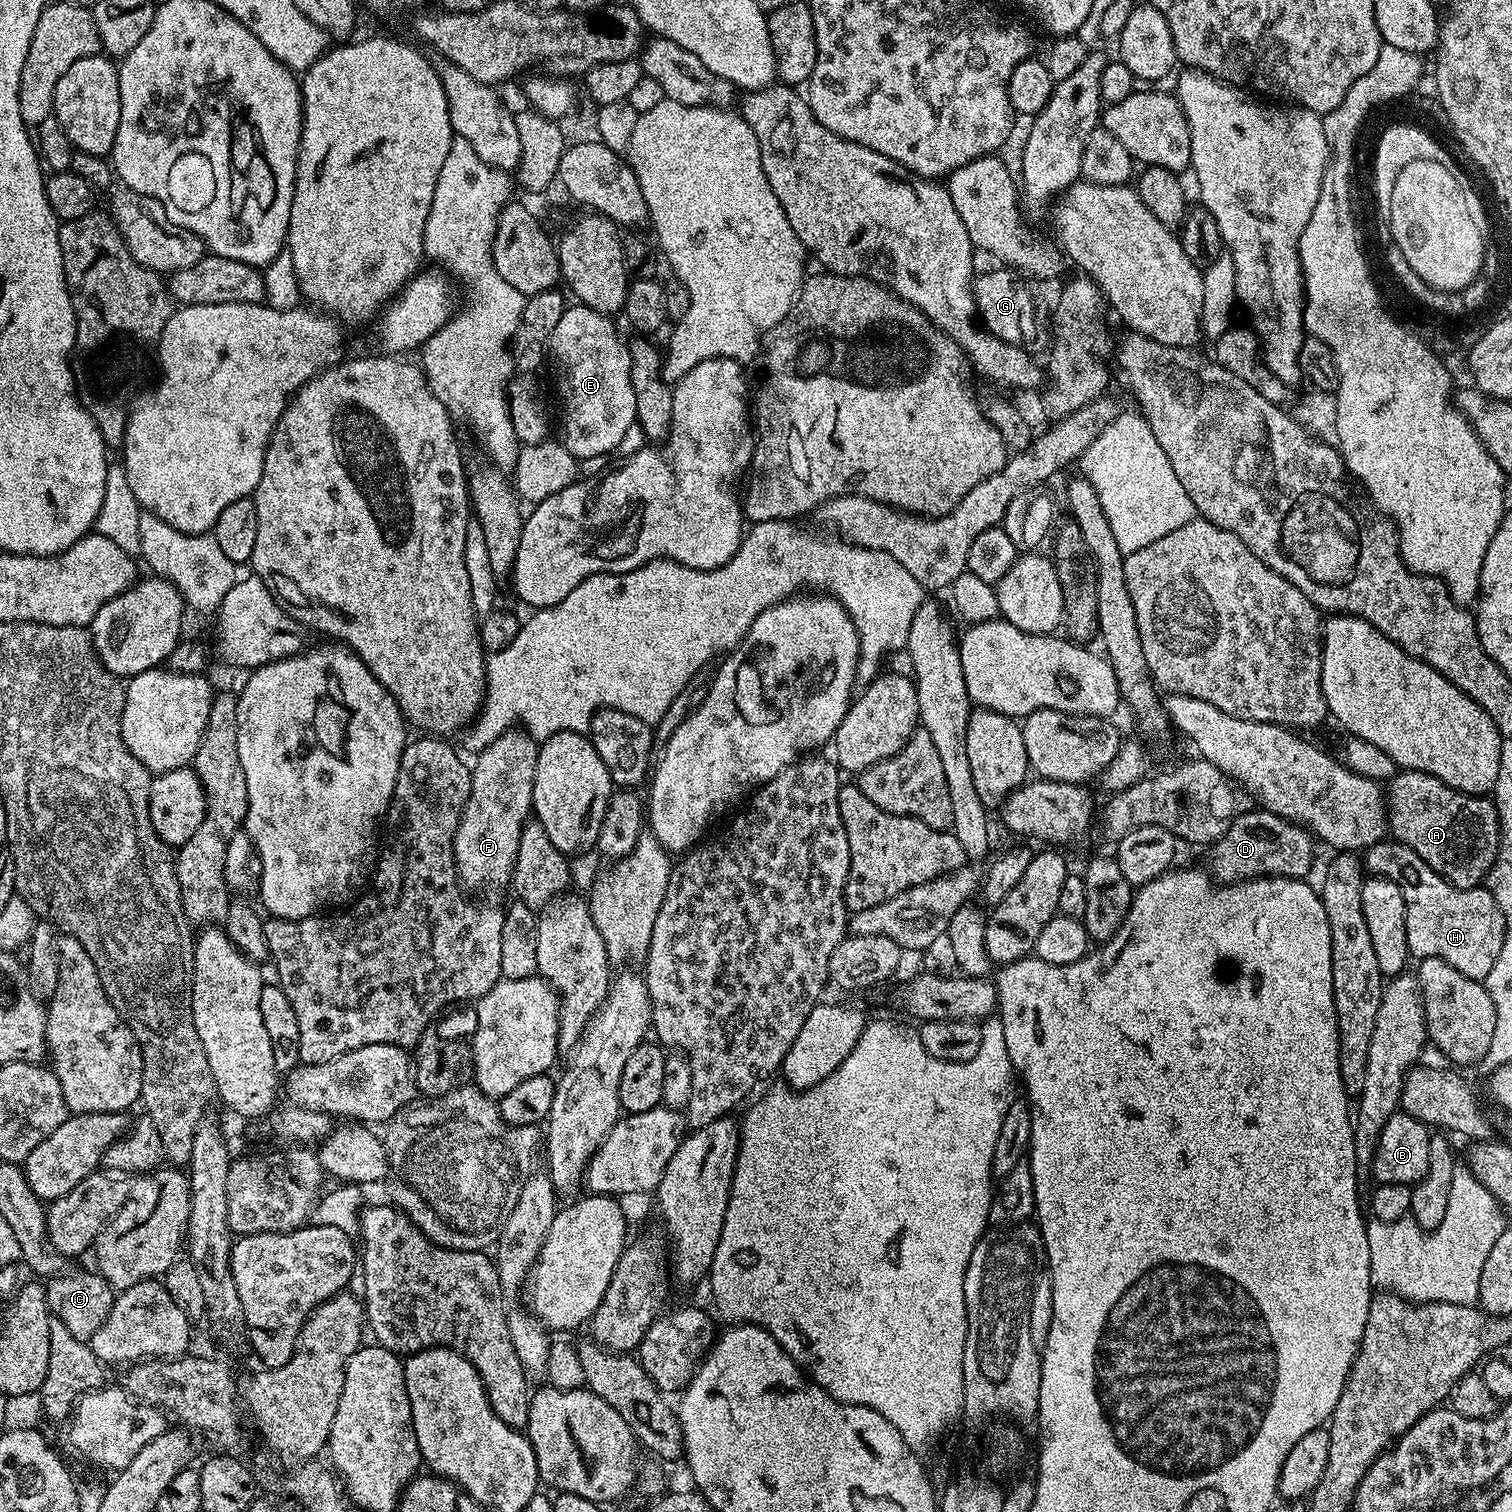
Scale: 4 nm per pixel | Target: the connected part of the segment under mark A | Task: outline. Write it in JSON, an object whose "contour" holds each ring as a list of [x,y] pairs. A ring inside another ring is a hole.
{"contour":[[[1397,771],[1386,784],[1386,807],[1391,839],[1410,846],[1426,866],[1430,866],[1439,876],[1444,876],[1456,888],[1478,888],[1488,879],[1490,866],[1500,845],[1500,819],[1495,803],[1487,795],[1472,796],[1469,792],[1459,792],[1446,782],[1434,778],[1429,772]]]}

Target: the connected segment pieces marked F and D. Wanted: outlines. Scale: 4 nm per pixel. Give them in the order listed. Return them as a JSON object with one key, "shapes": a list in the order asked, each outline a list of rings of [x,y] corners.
{"shapes":[[[[523,730],[504,732],[490,746],[486,746],[475,757],[476,764],[471,765],[472,785],[470,798],[464,807],[460,825],[454,838],[454,858],[456,859],[456,874],[465,889],[471,888],[505,888],[512,879],[512,867],[518,858],[518,842],[522,838],[524,825],[530,819],[532,812],[532,795],[534,794],[534,770],[538,762],[540,749]]],[[[1249,810],[1232,823],[1230,830],[1222,834],[1207,849],[1207,871],[1213,881],[1221,885],[1235,884],[1241,880],[1255,880],[1261,876],[1290,876],[1304,878],[1312,868],[1312,844],[1314,837],[1301,824],[1291,824],[1273,812]]]]}

